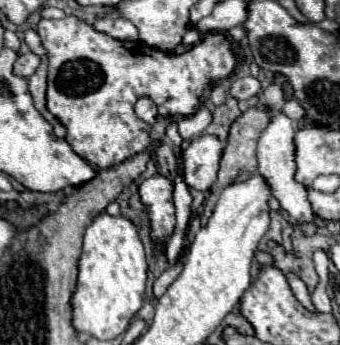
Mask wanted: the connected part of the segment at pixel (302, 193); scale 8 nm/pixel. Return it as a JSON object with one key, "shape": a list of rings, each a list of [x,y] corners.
{"shape":[[[275,113],[267,125],[267,129],[259,137],[259,147],[257,147],[257,159],[259,159],[259,175],[265,179],[265,183],[271,187],[273,197],[279,201],[281,209],[289,213],[293,219],[301,223],[311,223],[313,221],[313,211],[311,205],[307,203],[307,189],[301,183],[295,183],[295,123],[283,113]]]}

